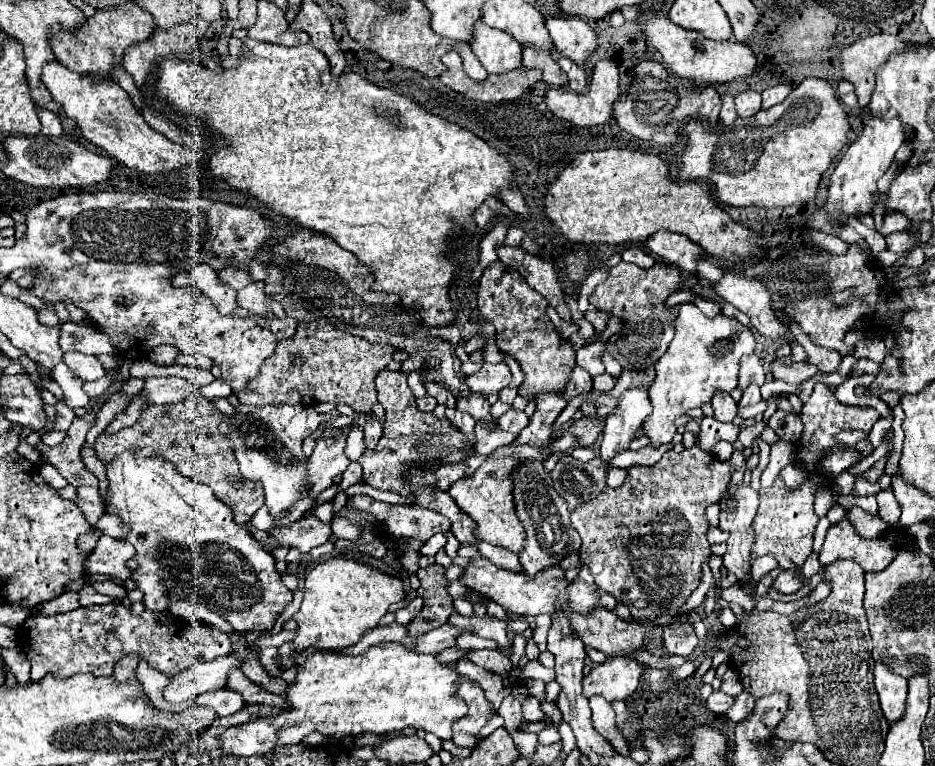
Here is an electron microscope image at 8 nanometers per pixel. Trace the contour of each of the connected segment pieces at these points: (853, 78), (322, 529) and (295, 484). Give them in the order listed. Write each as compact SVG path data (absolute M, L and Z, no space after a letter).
M870 35L840 51L840 71L856 91L860 107L866 107L874 91L874 71L888 55L906 49L908 45L894 35Z
M314 507L308 509L296 523L284 527L284 535L280 535L280 527L268 531L268 545L272 547L296 547L300 553L310 553L314 547L324 545L332 535L330 523L320 521L314 515Z
M238 405L234 415L226 415L222 421L220 431L234 443L240 475L246 481L262 483L266 507L272 517L284 517L288 507L304 497L304 487L308 483L304 473L306 455L302 453L302 441L312 435L324 419L328 419L328 415L320 415L314 407L302 405Z

